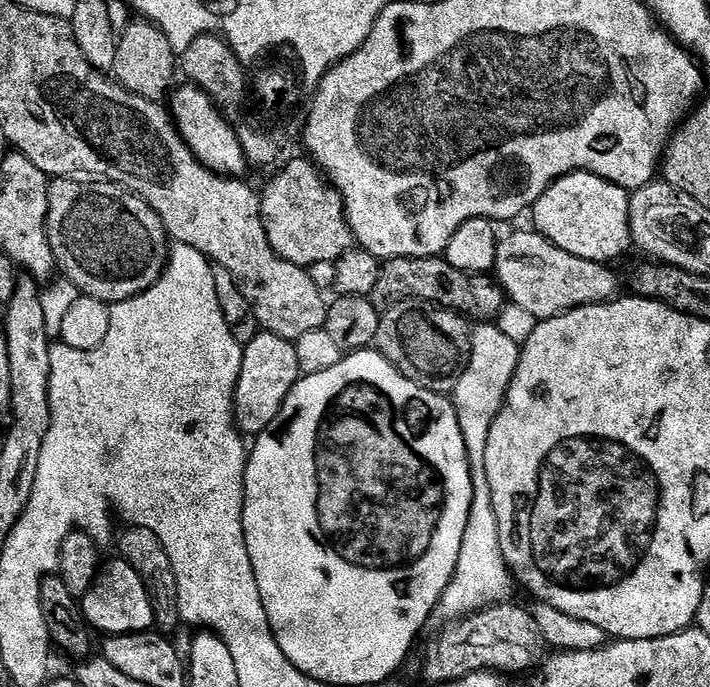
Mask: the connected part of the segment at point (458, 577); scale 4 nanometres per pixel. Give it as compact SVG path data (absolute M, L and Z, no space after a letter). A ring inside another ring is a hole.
M477 323L472 330L472 353L468 365L450 393L472 471L472 501L466 534L462 534L458 566L454 566L454 574L446 590L442 590L442 598L432 612L432 620L436 622L462 620L492 604L507 604L513 599L514 577L502 554L498 538L498 517L494 515L494 498L490 498L490 478L486 478L486 441L490 439L490 426L494 426L494 418L504 405L508 387L512 385L520 350L521 345L510 342L510 338L506 338L506 334L502 334L495 323Z

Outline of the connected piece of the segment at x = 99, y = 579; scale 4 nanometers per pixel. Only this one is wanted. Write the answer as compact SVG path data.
M113 558L105 563L96 573L96 581L80 600L80 610L84 619L97 633L117 636L131 632L146 632L153 627L152 607L146 594L146 586L142 578L138 578L138 570L124 560Z

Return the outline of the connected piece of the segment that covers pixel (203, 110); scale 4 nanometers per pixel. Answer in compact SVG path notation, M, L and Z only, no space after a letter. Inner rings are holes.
M191 82L185 85L185 88L177 87L170 96L170 101L172 100L170 115L177 132L188 145L188 149L210 171L219 172L222 176L240 174L240 171L246 168L246 159L237 136L237 129L233 125L228 125L231 123L226 119L224 113L216 107L216 104L201 88Z

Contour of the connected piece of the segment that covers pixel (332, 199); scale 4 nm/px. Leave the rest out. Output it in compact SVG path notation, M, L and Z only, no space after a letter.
M295 158L284 168L275 173L276 176L260 196L260 213L262 214L262 226L266 230L266 238L270 246L276 251L277 256L281 256L286 262L290 262L299 268L308 269L314 266L314 262L330 262L335 264L346 250L354 246L352 227L348 224L348 219L344 213L344 203L338 191L327 176L316 167L315 163L308 158Z

